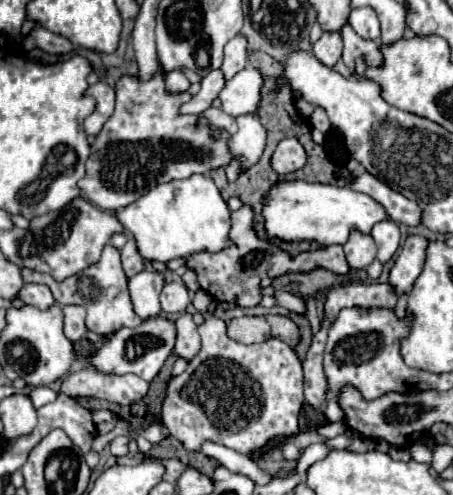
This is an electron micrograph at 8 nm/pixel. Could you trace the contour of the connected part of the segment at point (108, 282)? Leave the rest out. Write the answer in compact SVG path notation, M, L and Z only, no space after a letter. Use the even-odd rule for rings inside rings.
M112 245L104 247L98 263L94 263L92 267L88 267L88 269L80 271L78 275L72 275L64 281L56 281L56 279L52 279L52 275L44 275L44 273L32 271L32 269L22 269L22 279L26 283L48 285L56 303L60 303L60 305L70 305L70 303L82 305L88 311L86 327L98 335L114 333L122 327L136 327L142 323L142 319L132 311L132 303L130 303L130 295L128 295L128 287L126 287L128 279L120 265L120 253Z

